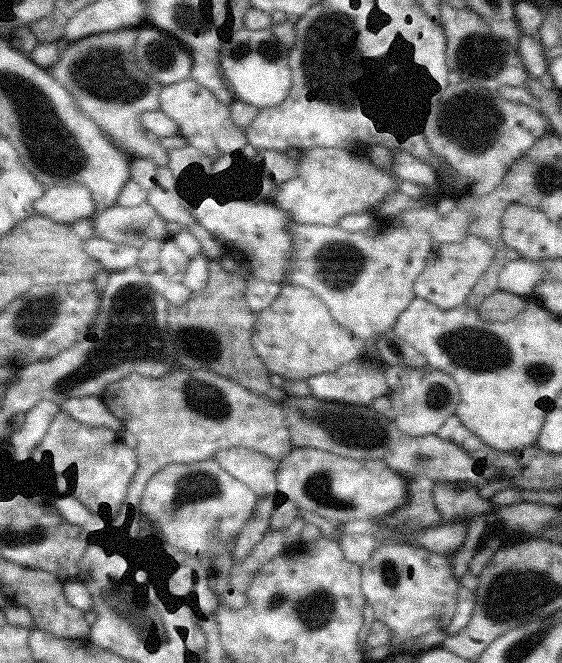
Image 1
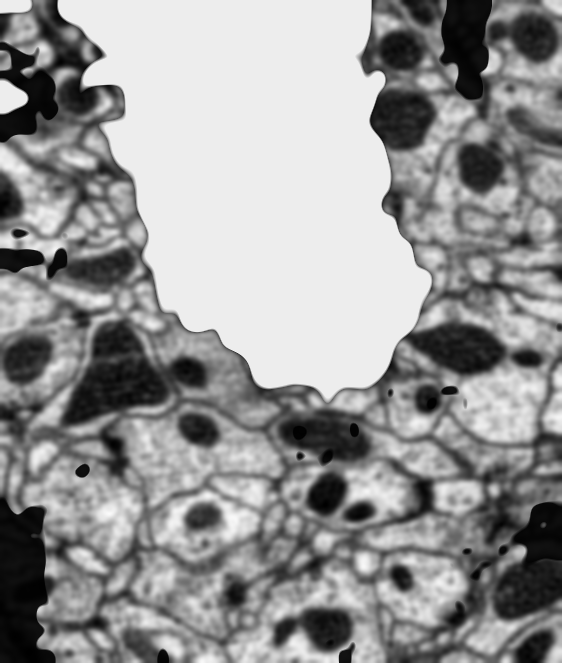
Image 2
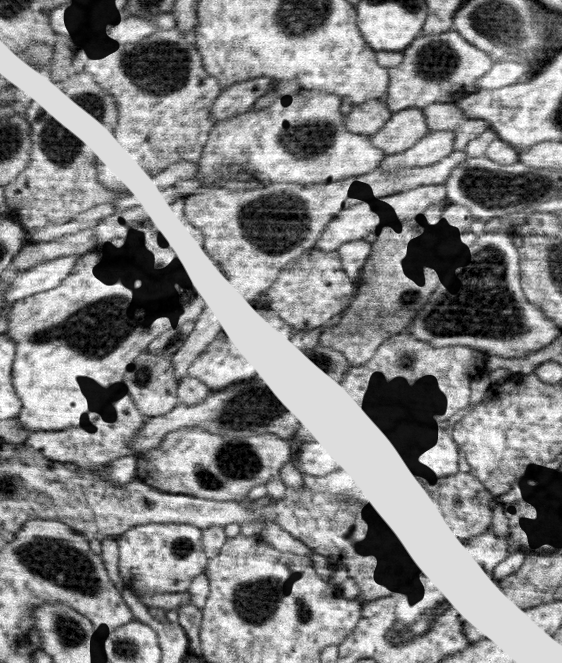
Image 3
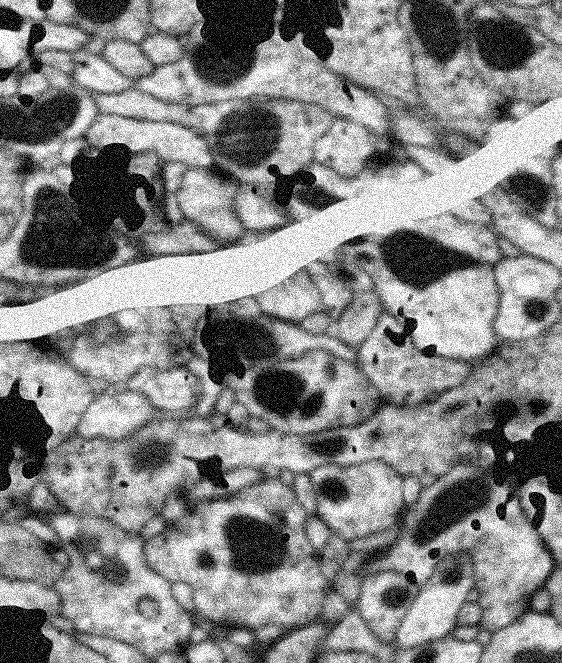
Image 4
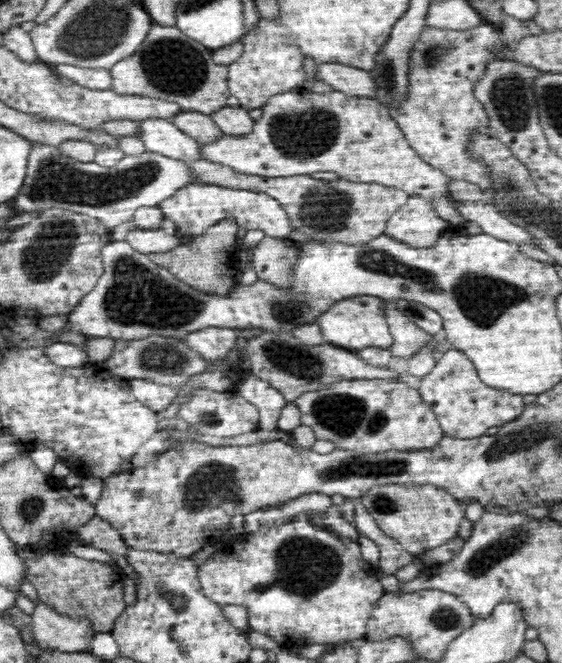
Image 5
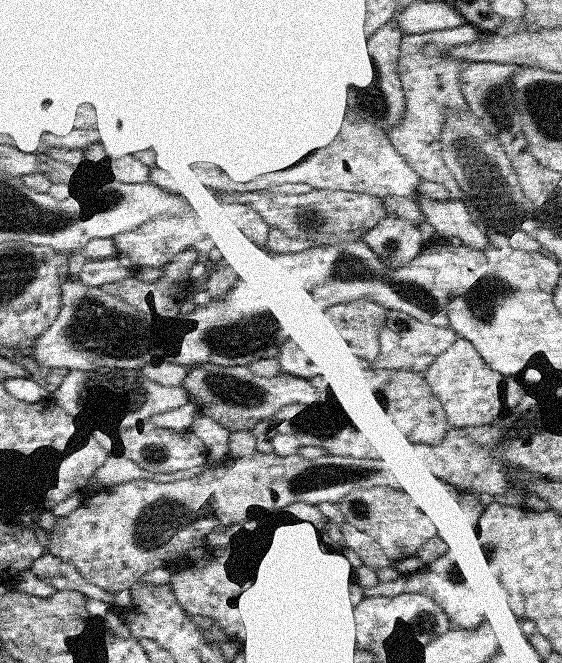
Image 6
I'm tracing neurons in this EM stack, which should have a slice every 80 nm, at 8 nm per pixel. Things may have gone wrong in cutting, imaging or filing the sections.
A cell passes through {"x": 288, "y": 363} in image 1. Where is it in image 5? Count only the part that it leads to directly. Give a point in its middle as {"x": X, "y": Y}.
{"x": 273, "y": 261}

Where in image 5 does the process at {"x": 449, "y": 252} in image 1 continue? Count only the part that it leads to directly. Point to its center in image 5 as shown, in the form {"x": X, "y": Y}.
{"x": 416, "y": 224}

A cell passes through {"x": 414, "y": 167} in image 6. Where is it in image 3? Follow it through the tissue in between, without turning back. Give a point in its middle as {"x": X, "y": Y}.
{"x": 163, "y": 100}

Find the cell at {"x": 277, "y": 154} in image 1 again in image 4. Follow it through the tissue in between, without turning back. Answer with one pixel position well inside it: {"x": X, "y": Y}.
{"x": 163, "y": 50}

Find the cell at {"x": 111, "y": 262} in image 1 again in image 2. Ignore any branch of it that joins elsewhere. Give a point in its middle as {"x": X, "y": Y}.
{"x": 89, "y": 302}

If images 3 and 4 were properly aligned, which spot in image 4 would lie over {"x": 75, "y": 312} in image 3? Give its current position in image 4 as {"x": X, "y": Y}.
{"x": 438, "y": 241}

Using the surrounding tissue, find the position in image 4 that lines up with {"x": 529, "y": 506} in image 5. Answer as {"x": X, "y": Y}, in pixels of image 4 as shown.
{"x": 466, "y": 472}

